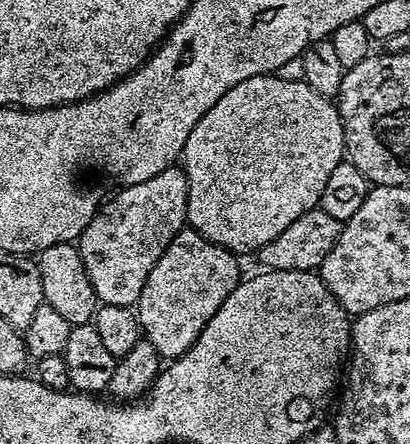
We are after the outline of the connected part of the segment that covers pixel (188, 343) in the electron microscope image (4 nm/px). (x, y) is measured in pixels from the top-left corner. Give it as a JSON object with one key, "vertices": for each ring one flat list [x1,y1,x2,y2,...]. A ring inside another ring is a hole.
{"vertices":[[183,228,176,232,176,236,172,236,172,244,168,244,164,256,160,256,152,272,148,272,148,280,144,280,144,292,140,292,140,300,136,303,138,327,142,329,142,338,150,342,152,348,156,348,159,359,173,360,188,352,188,348,192,348,204,324,208,324,208,320,216,316,216,308,220,308,220,304,224,304,224,300,228,300,230,293,238,287,244,274,238,267,238,262,239,255,233,254,220,244,212,244,212,240,200,236,200,232,195,230]]}

